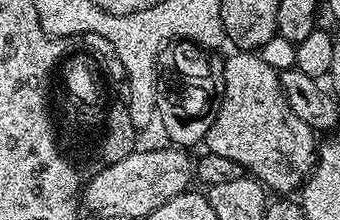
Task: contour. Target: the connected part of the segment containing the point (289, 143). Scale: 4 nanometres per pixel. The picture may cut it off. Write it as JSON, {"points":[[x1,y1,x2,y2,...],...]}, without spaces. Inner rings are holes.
{"points":[[234,50,231,53,230,61,226,64,222,105,219,106,216,118,208,130,204,141,205,147,220,154,220,158,232,158,232,162,239,164,271,193,297,193,306,177,313,172,316,163,320,144,317,139,314,141,315,129,310,128,308,122,304,122,304,118,299,118,292,110,282,89,280,73,272,66,268,66,268,62,264,62,257,51]]}

